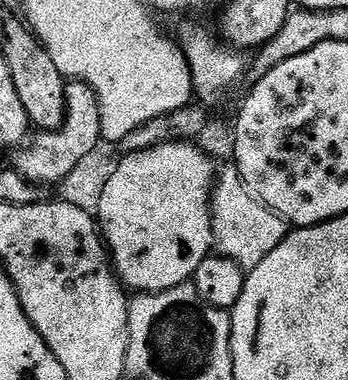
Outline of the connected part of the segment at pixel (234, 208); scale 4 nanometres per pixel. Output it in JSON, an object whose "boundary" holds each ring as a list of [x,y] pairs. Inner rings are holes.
{"boundary":[[[228,165],[218,172],[211,193],[211,228],[215,234],[214,246],[218,254],[234,261],[237,266],[250,269],[261,265],[277,245],[288,235],[289,227],[282,217],[271,211],[252,195],[239,177],[239,168]]]}

